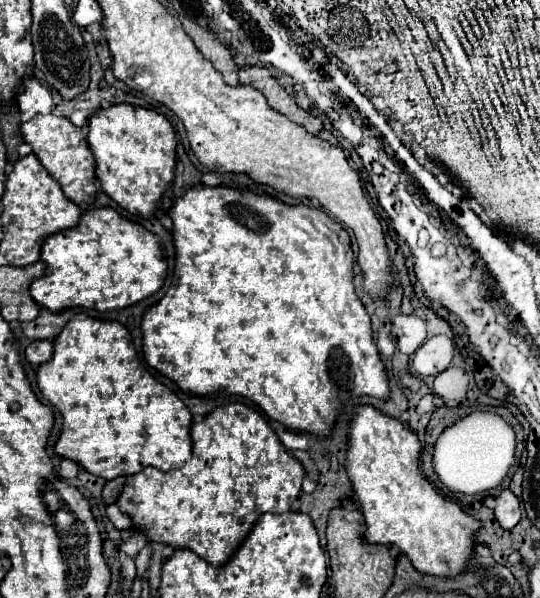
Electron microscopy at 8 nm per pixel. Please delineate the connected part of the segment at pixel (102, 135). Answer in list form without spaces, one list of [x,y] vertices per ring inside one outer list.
[[[113,104],[97,110],[87,126],[87,140],[95,158],[95,176],[101,182],[101,190],[131,214],[143,218],[153,216],[157,202],[169,192],[175,176],[177,140],[171,122],[141,106]]]

